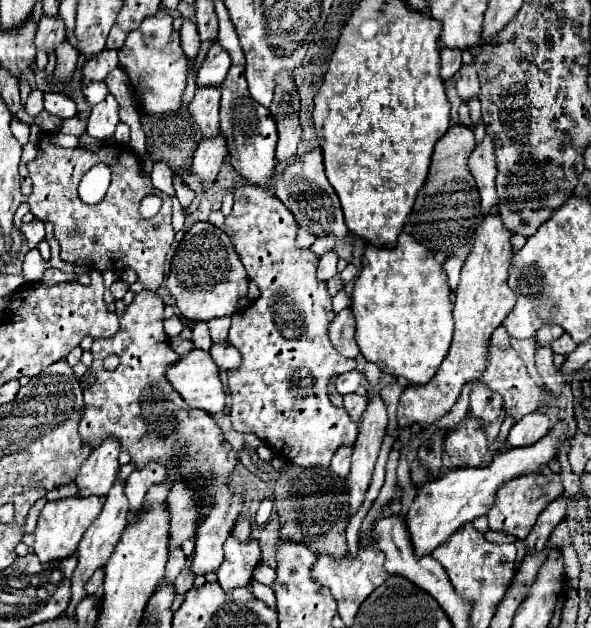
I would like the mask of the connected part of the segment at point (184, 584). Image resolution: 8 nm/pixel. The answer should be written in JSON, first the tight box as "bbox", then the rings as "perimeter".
{"bbox":[175,555,195,595],"perimeter":[[[189,555],[187,557],[187,563],[185,563],[185,567],[183,567],[183,571],[179,573],[179,577],[175,579],[175,587],[177,587],[177,595],[179,593],[187,593],[191,587],[193,587],[193,583],[195,583],[195,579],[193,577],[189,577],[189,573],[185,573],[185,569],[189,569],[189,561],[193,559],[193,555]]]}

